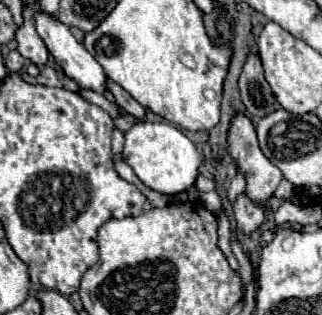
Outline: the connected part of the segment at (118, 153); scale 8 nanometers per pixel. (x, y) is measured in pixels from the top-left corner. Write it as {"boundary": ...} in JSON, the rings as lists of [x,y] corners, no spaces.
{"boundary":[[[115,127],[114,131],[112,132],[112,151],[114,154],[114,159],[116,159],[115,161],[122,160],[122,149],[124,141],[125,139],[123,133]]]}

